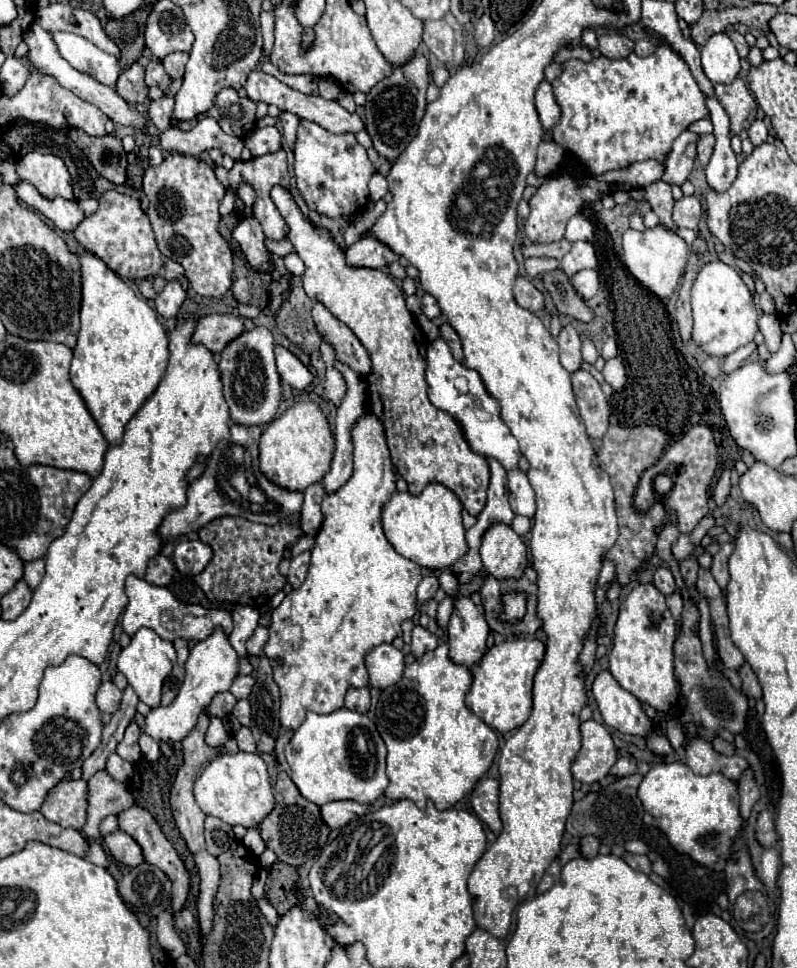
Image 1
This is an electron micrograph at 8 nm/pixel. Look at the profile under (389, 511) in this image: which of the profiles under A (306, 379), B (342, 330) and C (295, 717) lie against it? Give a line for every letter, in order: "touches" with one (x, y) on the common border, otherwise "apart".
A: apart
B: apart
C: touches (390, 542)

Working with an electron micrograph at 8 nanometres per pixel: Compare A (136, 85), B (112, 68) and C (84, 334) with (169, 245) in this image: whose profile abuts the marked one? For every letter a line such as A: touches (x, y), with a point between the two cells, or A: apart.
A: apart
B: apart
C: apart

